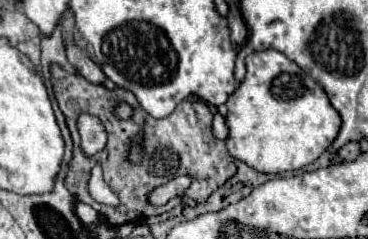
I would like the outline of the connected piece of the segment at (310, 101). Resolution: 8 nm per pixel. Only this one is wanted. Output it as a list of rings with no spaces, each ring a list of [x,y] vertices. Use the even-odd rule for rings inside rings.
[[[253,51],[245,59],[247,75],[227,99],[227,151],[261,173],[303,169],[329,149],[341,127],[323,87],[279,51]]]

